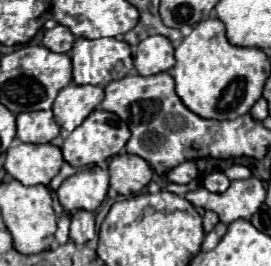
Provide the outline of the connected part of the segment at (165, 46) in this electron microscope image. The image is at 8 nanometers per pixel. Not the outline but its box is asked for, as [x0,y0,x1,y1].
[134,35,174,75]

